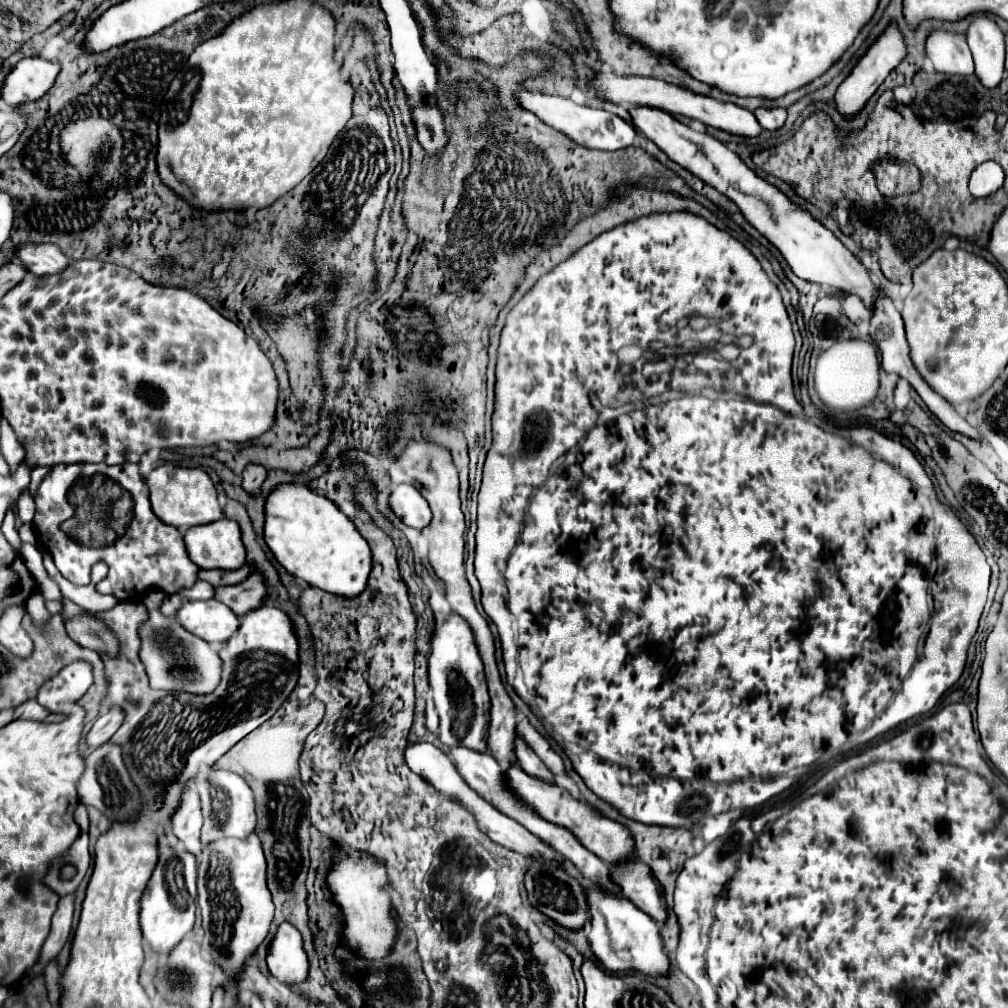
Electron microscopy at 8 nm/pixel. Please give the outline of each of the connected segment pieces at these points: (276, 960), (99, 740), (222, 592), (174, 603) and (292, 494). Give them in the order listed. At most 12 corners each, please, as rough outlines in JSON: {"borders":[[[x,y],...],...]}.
{"borders":[[[283,922],[267,948],[269,972],[285,984],[307,978],[301,934]],[[111,706],[87,734],[89,748],[107,742],[123,722],[123,710]],[[261,572],[235,586],[219,586],[215,600],[237,616],[261,608],[267,586]],[[179,594],[165,596],[161,612],[177,616],[183,598]],[[281,484],[265,542],[289,574],[355,598],[371,550],[331,500]]]}

